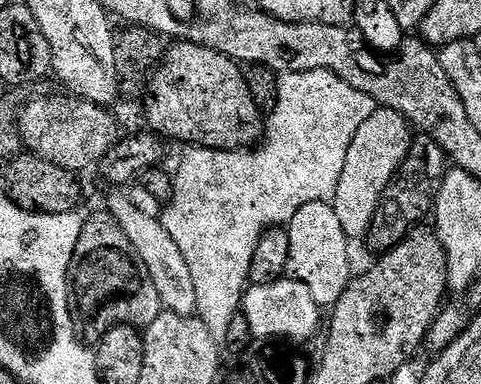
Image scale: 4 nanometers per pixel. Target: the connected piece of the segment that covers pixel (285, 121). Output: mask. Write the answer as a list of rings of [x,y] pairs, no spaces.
[[[292,71],[284,74],[279,80],[279,98],[279,102],[275,104],[270,112],[270,115],[272,114],[271,119],[269,115],[265,123],[265,141],[260,142],[254,149],[214,151],[208,147],[191,147],[184,150],[178,160],[180,165],[178,192],[170,193],[169,201],[171,201],[171,204],[168,205],[167,203],[162,208],[161,220],[165,231],[173,238],[175,245],[180,246],[182,254],[191,264],[193,286],[197,293],[198,318],[203,320],[203,324],[207,326],[209,333],[216,341],[223,341],[223,338],[231,331],[231,322],[234,321],[235,315],[237,319],[240,314],[241,304],[249,286],[251,262],[263,235],[271,228],[282,228],[284,225],[290,224],[292,217],[297,213],[297,209],[301,209],[305,205],[331,203],[334,200],[337,185],[341,181],[341,173],[345,169],[345,157],[349,153],[349,145],[353,141],[357,129],[361,129],[361,125],[365,125],[365,121],[369,121],[369,117],[373,117],[373,113],[377,110],[375,100],[369,98],[365,93],[353,89],[353,85],[349,85],[344,79],[337,77],[331,71]]]

